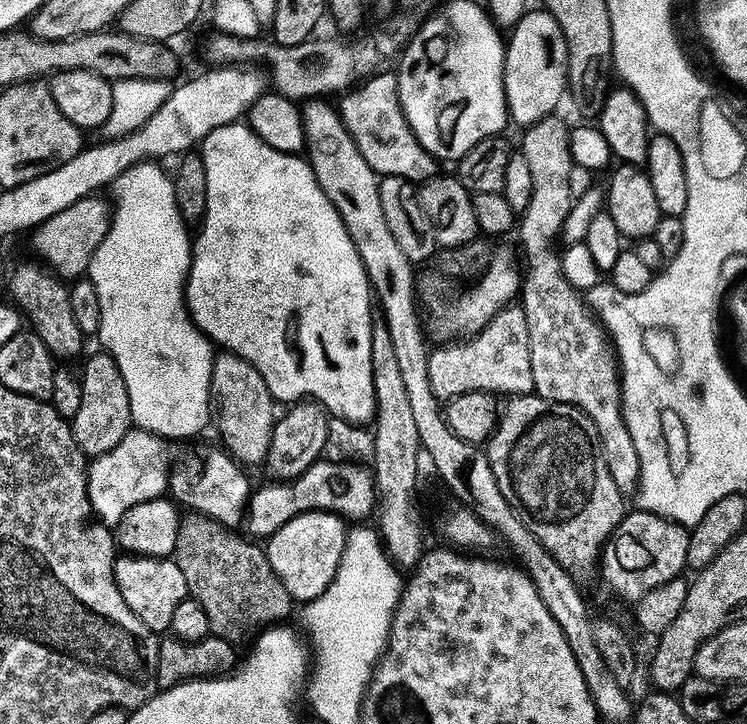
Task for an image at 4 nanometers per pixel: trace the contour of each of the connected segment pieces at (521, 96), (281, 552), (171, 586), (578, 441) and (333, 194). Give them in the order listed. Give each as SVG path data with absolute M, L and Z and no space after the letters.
M529 10L516 23L507 37L507 52L505 54L505 96L508 103L508 115L513 125L517 124L520 130L533 128L538 122L557 111L556 107L563 102L564 96L569 95L568 87L568 47L566 34L562 34L562 26L558 26L558 18L554 18L546 10Z
M307 512L286 522L286 526L267 541L270 566L274 566L274 574L282 578L282 586L290 590L297 605L307 606L330 590L342 566L349 531L344 517L337 516L335 512Z
M121 555L116 561L116 581L122 590L122 598L126 598L126 606L130 606L130 610L134 610L134 614L142 618L142 623L157 634L171 633L174 613L178 611L178 606L182 606L182 602L190 599L186 586L186 574L182 574L182 566L178 566L172 558L155 560L152 556Z
M535 394L518 396L505 404L508 405L505 408L503 405L499 413L496 431L486 445L486 455L506 502L566 571L570 574L592 572L595 568L597 571L608 541L625 518L626 498L618 490L610 466L606 466L594 422L574 406L550 402Z
M319 98L311 99L303 105L306 159L323 193L338 210L356 249L362 254L399 253L402 246L395 241L394 234L389 230L382 209L381 179L368 165L366 158L362 158L362 150L358 150L337 109L333 105L331 108L328 103L327 99Z

